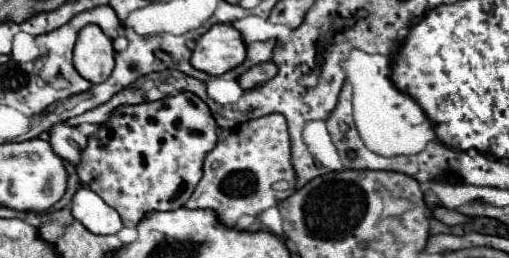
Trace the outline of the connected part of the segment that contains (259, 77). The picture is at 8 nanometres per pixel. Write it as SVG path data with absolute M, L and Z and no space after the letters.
M259 63L259 65L251 67L247 73L243 73L239 77L239 85L245 91L251 91L251 89L255 89L255 87L271 81L277 73L279 73L279 69L277 69L275 63Z

